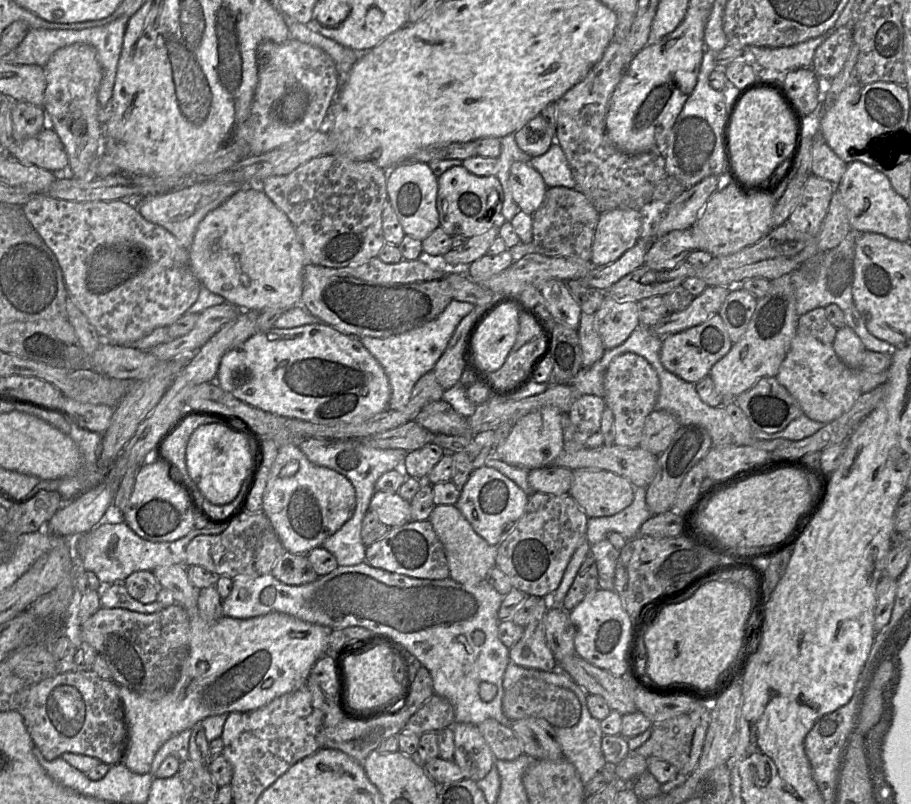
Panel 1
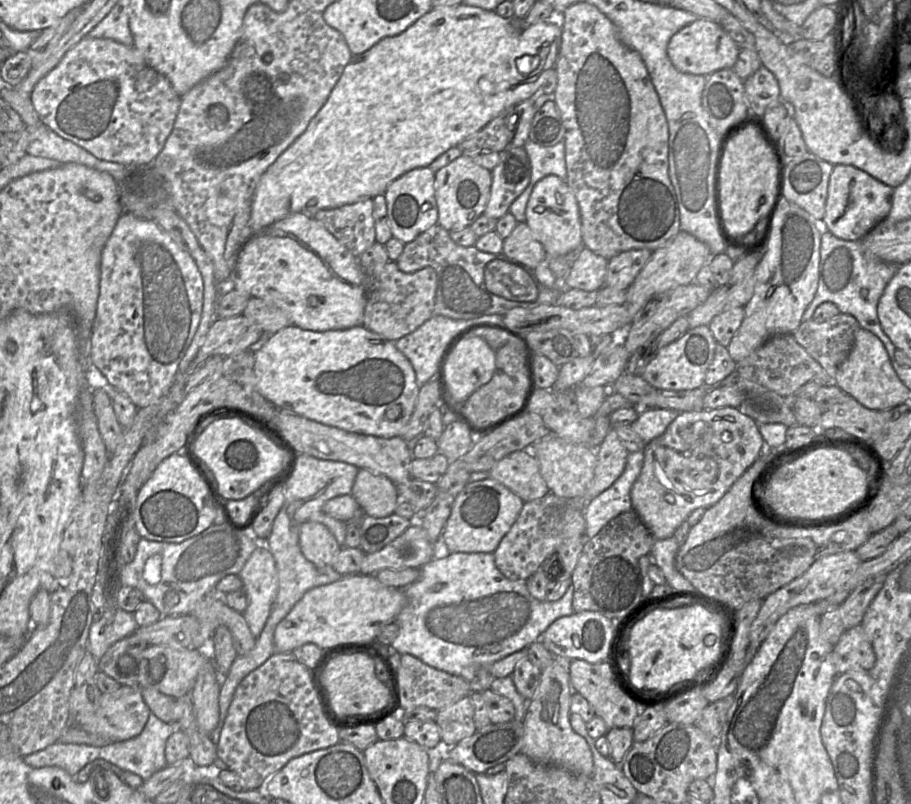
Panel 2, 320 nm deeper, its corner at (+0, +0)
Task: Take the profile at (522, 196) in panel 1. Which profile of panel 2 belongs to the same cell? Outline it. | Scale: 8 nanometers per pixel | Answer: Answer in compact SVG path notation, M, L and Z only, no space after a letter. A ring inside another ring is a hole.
M547 175L533 187L526 209L525 223L531 229L535 240L539 241L547 256L565 255L571 251L579 251L583 246L579 206L566 181L556 175Z

